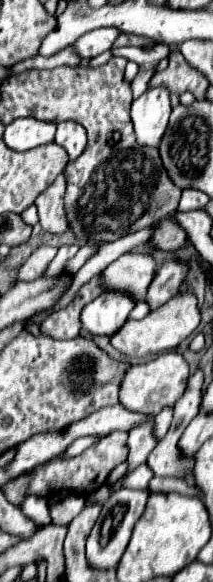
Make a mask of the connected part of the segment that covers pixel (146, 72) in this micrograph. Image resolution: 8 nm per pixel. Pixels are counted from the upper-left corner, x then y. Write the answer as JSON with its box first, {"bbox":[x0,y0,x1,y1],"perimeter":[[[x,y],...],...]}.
{"bbox":[111,45,170,97],"perimeter":[[[154,45],[152,51],[142,51],[138,47],[126,46],[111,49],[111,51],[114,55],[120,55],[120,57],[138,64],[138,75],[134,79],[134,97],[140,97],[148,89],[148,81],[156,72],[158,62],[168,57],[170,47],[168,45]]]}

